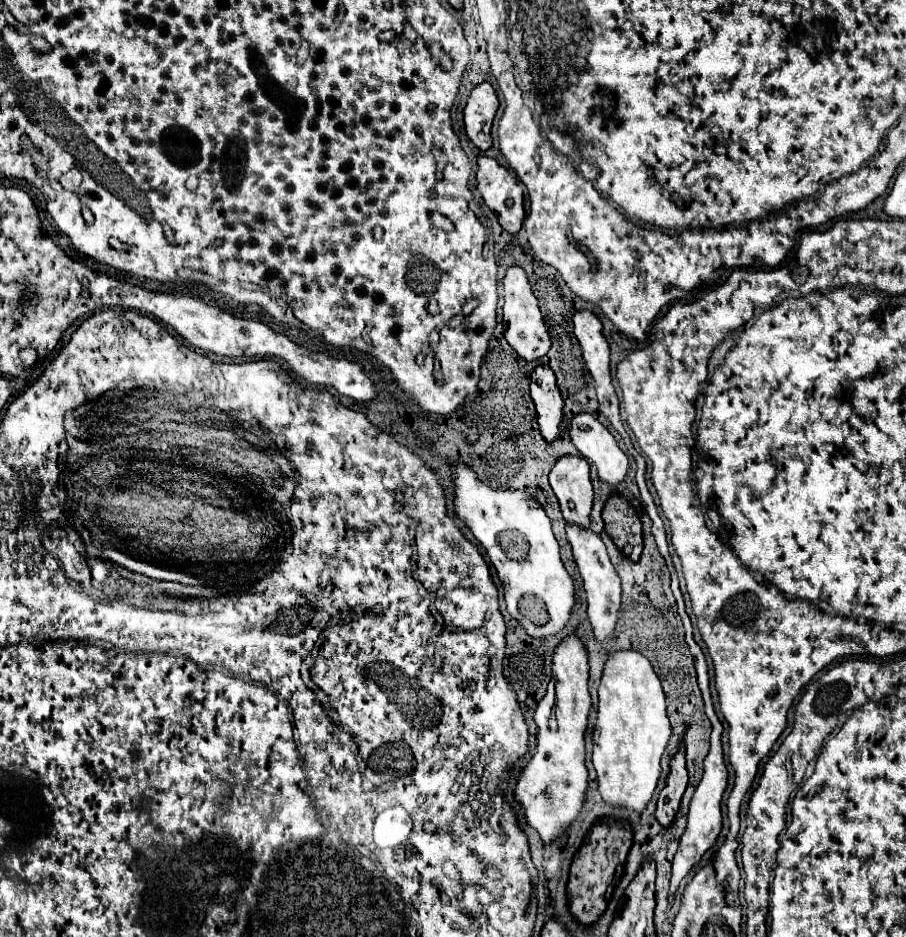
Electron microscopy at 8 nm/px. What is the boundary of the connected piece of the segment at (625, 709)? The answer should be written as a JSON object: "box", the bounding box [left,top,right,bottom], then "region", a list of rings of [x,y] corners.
{"box":[592,650,672,812],"region":[[[622,650],[610,656],[602,672],[598,700],[600,702],[594,726],[594,754],[592,754],[592,762],[598,772],[598,792],[602,794],[602,800],[608,806],[642,812],[658,786],[658,778],[662,772],[660,758],[672,736],[672,724],[666,716],[666,698],[648,658],[634,650]]]}

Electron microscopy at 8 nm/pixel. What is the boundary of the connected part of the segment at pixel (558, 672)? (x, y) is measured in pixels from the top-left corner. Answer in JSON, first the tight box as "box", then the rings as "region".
{"box":[514,636,592,844],"region":[[[576,636],[566,638],[554,650],[552,686],[554,692],[538,702],[534,720],[538,726],[536,750],[520,772],[514,800],[524,810],[526,824],[532,826],[544,844],[552,844],[574,824],[586,802],[588,768],[584,764],[584,734],[592,712],[592,698],[588,692],[588,656],[586,648]]]}

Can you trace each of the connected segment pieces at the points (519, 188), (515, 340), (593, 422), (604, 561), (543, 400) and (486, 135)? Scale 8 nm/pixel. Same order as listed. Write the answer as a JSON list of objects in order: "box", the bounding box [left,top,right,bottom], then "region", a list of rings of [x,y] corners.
[{"box":[476,156,524,234],"region":[[[480,156],[476,172],[478,192],[482,194],[486,206],[496,212],[500,226],[516,234],[524,222],[524,186],[516,176],[502,168],[494,158]]]},{"box":[504,266,552,362],"region":[[[510,266],[504,276],[504,324],[506,324],[504,338],[516,350],[516,354],[522,356],[526,362],[540,360],[542,356],[548,354],[548,350],[552,346],[548,326],[544,324],[542,312],[538,308],[538,300],[532,294],[528,278],[526,278],[524,270],[518,266]]]},{"box":[570,414,630,488],"region":[[[578,414],[572,424],[570,424],[570,438],[572,438],[572,444],[578,448],[578,452],[596,466],[598,470],[598,478],[606,484],[610,484],[612,488],[618,488],[622,482],[626,482],[626,476],[628,476],[628,470],[630,470],[630,464],[628,464],[628,458],[626,454],[618,448],[618,442],[616,438],[608,432],[606,426],[602,426],[592,414]]]},{"box":[566,526,620,642],"region":[[[566,526],[566,534],[568,534],[568,542],[572,546],[574,552],[574,560],[578,564],[578,572],[584,580],[584,590],[586,590],[586,598],[588,598],[588,618],[590,624],[594,628],[594,638],[598,642],[606,642],[608,636],[612,636],[616,620],[618,620],[618,608],[620,608],[620,578],[608,558],[606,546],[600,540],[598,534],[594,534],[592,530],[582,530],[576,526]]]},{"box":[530,366,564,442],"region":[[[538,366],[530,378],[530,396],[536,404],[540,434],[546,442],[560,438],[560,424],[564,418],[564,400],[556,386],[554,372],[548,366]]]},{"box":[464,82,498,150],"region":[[[490,82],[478,84],[466,102],[464,126],[466,126],[466,134],[480,150],[488,150],[492,146],[490,128],[496,110],[498,110],[498,98],[492,84]]]}]

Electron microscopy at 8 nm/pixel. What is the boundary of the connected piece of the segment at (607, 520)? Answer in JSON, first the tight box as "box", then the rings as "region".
{"box":[604,496,642,562],"region":[[[610,496],[604,510],[604,528],[618,550],[630,560],[638,562],[642,554],[642,522],[634,508],[622,496]]]}

